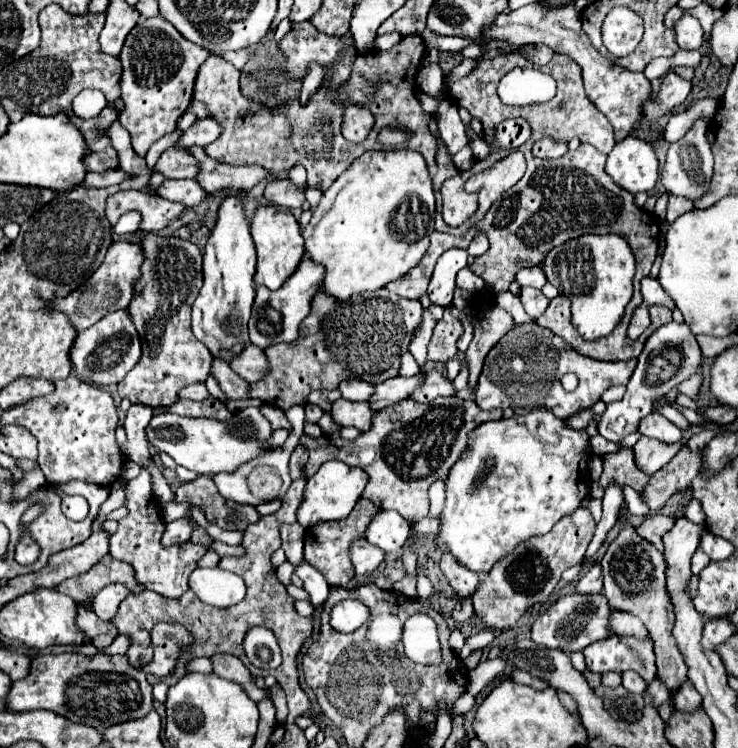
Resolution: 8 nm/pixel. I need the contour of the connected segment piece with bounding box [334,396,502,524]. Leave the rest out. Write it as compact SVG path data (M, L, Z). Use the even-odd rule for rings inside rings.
M456 396L436 398L430 404L406 398L376 412L372 428L356 440L334 440L336 458L364 468L370 476L362 498L374 502L382 510L396 510L414 524L428 516L428 488L436 480L446 480L450 466L460 458L462 448L466 448L466 432L482 422L498 418L502 418L502 410L484 412L476 402Z

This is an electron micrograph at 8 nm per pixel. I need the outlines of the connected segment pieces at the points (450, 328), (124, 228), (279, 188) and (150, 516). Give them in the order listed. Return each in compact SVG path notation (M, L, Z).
M436 324L432 340L428 344L428 358L434 362L446 362L448 358L456 358L456 342L462 332L462 324Z
M130 210L130 212L126 212L126 214L122 214L122 216L120 216L120 220L118 220L118 224L116 224L114 232L116 232L118 236L134 234L134 232L138 232L140 222L142 222L142 214L138 214L136 210Z
M278 180L266 186L264 198L266 202L276 204L280 208L300 208L304 202L304 192L300 192L290 180Z
M142 468L140 476L126 484L126 504L128 514L118 520L118 530L110 536L110 554L122 562L128 562L134 568L134 578L146 590L158 592L166 598L180 598L188 590L188 576L198 568L198 560L206 554L206 546L184 542L164 548L160 538L164 533L164 522L158 513L158 502L152 494L152 474L148 468Z

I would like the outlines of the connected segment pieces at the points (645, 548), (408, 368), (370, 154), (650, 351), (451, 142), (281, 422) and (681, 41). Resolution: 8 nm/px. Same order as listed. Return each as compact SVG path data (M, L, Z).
M624 522L618 538L608 546L600 564L604 576L604 596L608 598L608 604L616 610L630 610L632 614L638 614L638 618L642 618L644 626L654 638L658 678L668 688L668 692L674 694L678 686L688 680L688 666L680 648L676 646L676 638L672 636L674 606L666 592L664 556L650 542L640 538L630 522Z
M406 352L406 354L402 356L402 364L400 364L400 376L411 377L414 376L414 374L418 374L418 372L420 372L418 364L414 362L412 354L410 354L410 352Z
M368 150L356 158L346 172L324 192L318 208L312 214L310 224L304 228L306 256L326 268L322 292L344 302L352 294L366 290L376 292L388 282L394 282L408 274L430 246L430 234L434 232L434 192L428 176L426 160L416 150Z
M670 322L666 326L660 326L644 344L642 354L638 356L638 366L628 382L628 390L620 402L612 402L606 406L606 412L602 414L598 422L598 432L612 442L622 442L628 434L638 430L638 424L646 414L652 412L652 404L656 398L664 396L668 390L676 388L680 382L688 380L702 364L702 352L696 342L696 338L690 334L690 328L686 324Z
M444 100L436 112L436 120L438 120L440 138L446 144L448 154L454 156L468 142L468 128L462 124L458 116L458 108L450 100Z
M262 404L260 412L264 414L264 418L266 418L268 422L272 422L274 430L276 430L276 428L290 428L290 426L288 426L290 422L286 420L286 416L284 416L282 410L274 410L274 406L266 406L266 404Z
M684 16L682 20L676 22L674 26L676 30L676 42L680 48L686 48L686 50L698 50L702 46L702 26L696 18L690 18L690 16Z

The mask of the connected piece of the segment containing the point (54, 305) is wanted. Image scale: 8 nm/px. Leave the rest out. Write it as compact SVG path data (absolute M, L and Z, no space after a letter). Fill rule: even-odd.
M112 242L104 262L98 266L98 270L76 290L72 290L68 296L54 298L46 306L50 306L50 312L64 312L70 322L74 322L74 330L86 330L94 322L98 322L108 310L122 310L128 308L132 300L132 286L134 280L140 274L140 264L142 264L142 250L134 242Z

